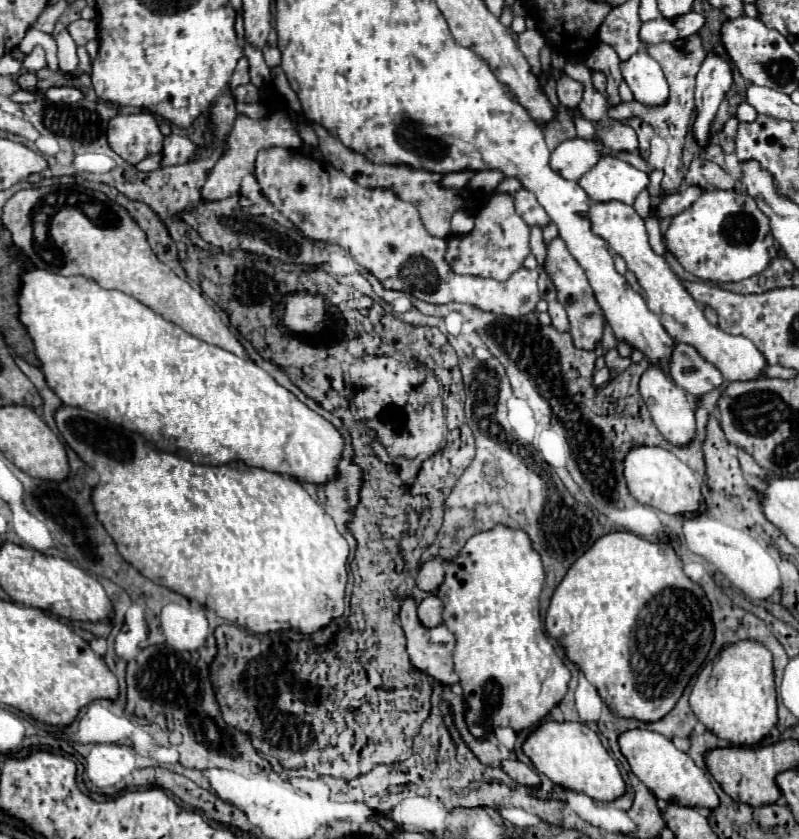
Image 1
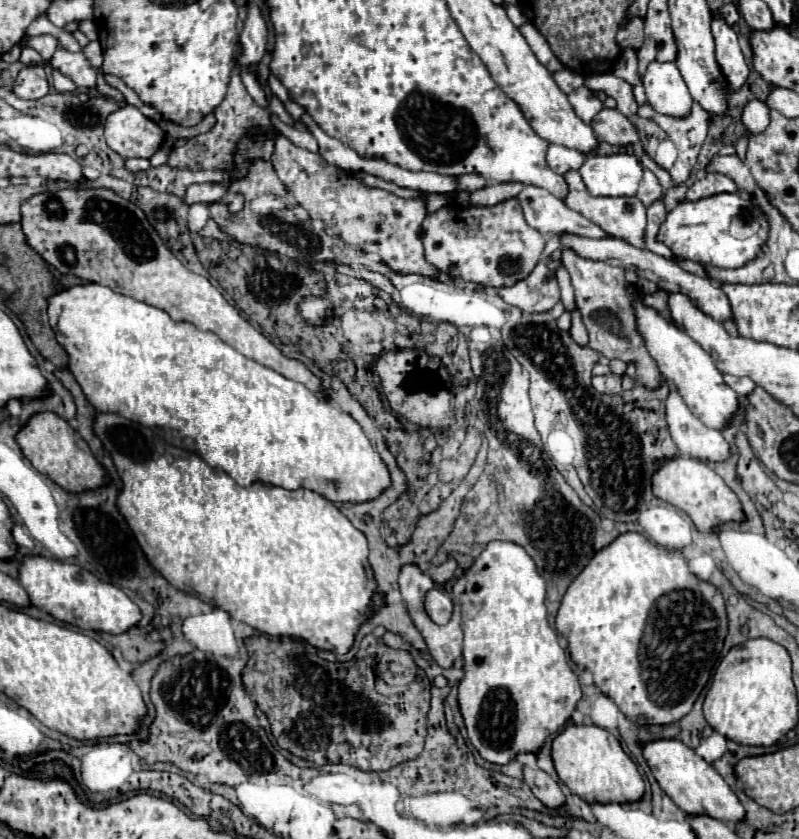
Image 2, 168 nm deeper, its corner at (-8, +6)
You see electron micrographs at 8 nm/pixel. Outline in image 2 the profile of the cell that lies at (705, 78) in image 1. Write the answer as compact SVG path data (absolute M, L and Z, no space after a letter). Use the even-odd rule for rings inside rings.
M714 14L712 20L712 34L716 40L716 60L726 76L728 90L738 90L748 78L748 64L738 44L738 34L720 14Z

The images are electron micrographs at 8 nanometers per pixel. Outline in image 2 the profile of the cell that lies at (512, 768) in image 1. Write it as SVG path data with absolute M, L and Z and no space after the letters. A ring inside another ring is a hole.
M524 768L524 782L530 786L534 796L550 810L556 810L564 806L566 798L558 786L556 780L552 780L544 770L534 770L534 768Z

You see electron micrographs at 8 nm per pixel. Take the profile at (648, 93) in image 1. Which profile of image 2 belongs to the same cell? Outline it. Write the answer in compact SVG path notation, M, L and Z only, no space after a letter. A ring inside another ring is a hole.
M652 62L642 80L648 104L656 112L678 118L690 114L694 100L674 62Z

